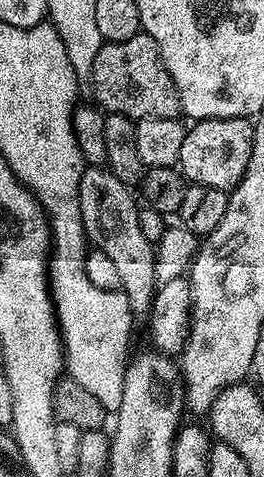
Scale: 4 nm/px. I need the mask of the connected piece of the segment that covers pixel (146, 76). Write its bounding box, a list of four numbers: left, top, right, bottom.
[88,32,182,118]

